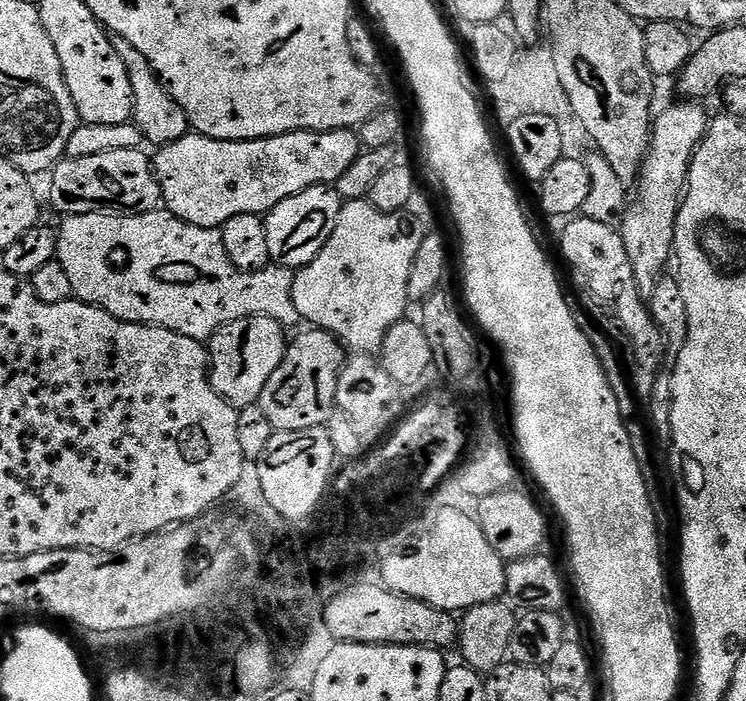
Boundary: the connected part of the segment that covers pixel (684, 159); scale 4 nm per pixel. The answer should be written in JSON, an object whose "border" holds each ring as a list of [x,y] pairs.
{"border":[[[680,102],[684,104],[672,104],[669,108],[659,109],[658,115],[652,121],[652,138],[648,141],[648,153],[644,156],[644,165],[640,167],[640,179],[634,195],[625,211],[623,220],[618,225],[618,231],[622,242],[626,246],[626,255],[630,257],[630,266],[634,270],[634,282],[640,291],[644,301],[654,294],[654,286],[665,275],[670,261],[673,259],[672,243],[674,242],[674,222],[678,218],[680,202],[684,198],[684,184],[688,181],[688,167],[692,161],[692,155],[697,146],[702,142],[704,135],[708,133],[710,116],[700,109],[696,102]]]}

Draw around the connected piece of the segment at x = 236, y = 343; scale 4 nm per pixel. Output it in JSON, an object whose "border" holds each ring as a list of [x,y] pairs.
{"border":[[[247,316],[217,328],[212,339],[206,344],[208,349],[208,380],[212,383],[213,390],[223,400],[231,402],[233,408],[237,410],[257,403],[262,390],[266,390],[266,382],[270,382],[274,370],[278,370],[278,366],[284,357],[286,347],[284,332],[286,332],[285,325],[280,324],[274,318],[266,318],[265,316]]]}

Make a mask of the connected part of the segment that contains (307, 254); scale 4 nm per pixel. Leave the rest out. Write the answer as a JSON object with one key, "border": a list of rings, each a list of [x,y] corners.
{"border":[[[319,184],[310,186],[274,206],[263,217],[266,226],[266,246],[270,246],[270,261],[281,268],[299,270],[322,250],[326,238],[334,230],[338,222],[338,214],[342,207],[340,195],[335,187]]]}

